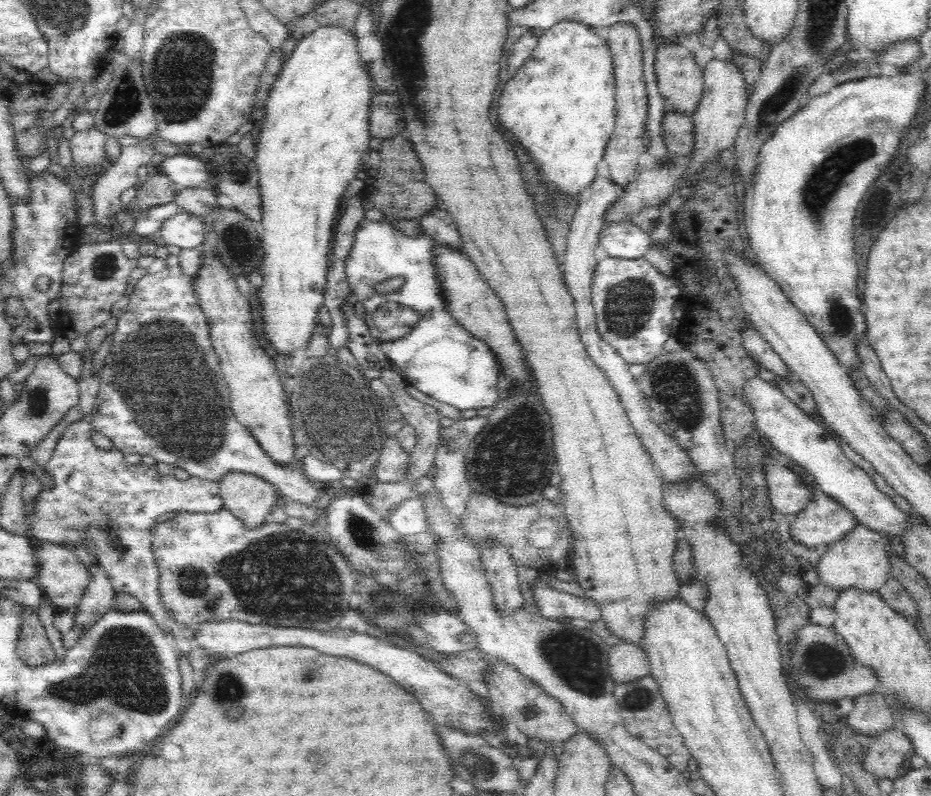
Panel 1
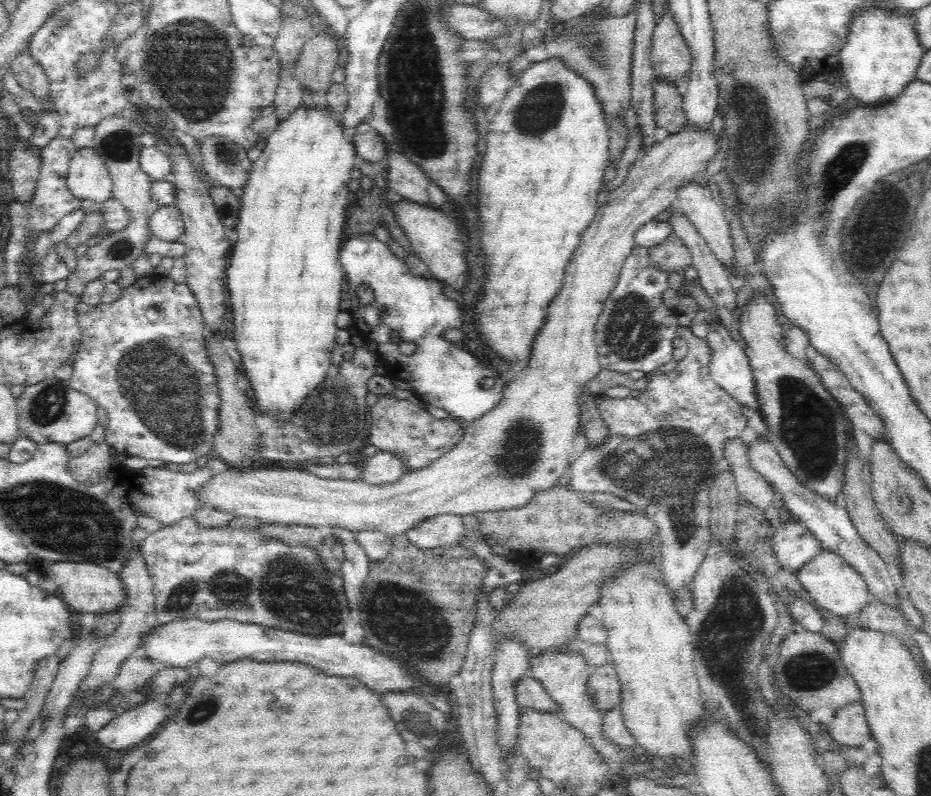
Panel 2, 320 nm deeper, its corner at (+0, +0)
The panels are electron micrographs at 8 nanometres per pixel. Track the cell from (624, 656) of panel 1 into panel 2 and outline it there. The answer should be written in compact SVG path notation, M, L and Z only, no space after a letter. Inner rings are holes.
M610 662L590 671L586 689L592 695L594 707L600 711L600 715L605 715L620 704L620 683Z

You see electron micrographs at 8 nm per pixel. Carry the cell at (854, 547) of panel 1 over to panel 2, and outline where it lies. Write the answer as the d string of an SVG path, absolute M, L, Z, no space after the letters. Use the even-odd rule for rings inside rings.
M821 550L794 575L806 594L810 595L813 606L819 611L828 611L832 616L848 617L873 602L864 579L841 556L833 552Z

